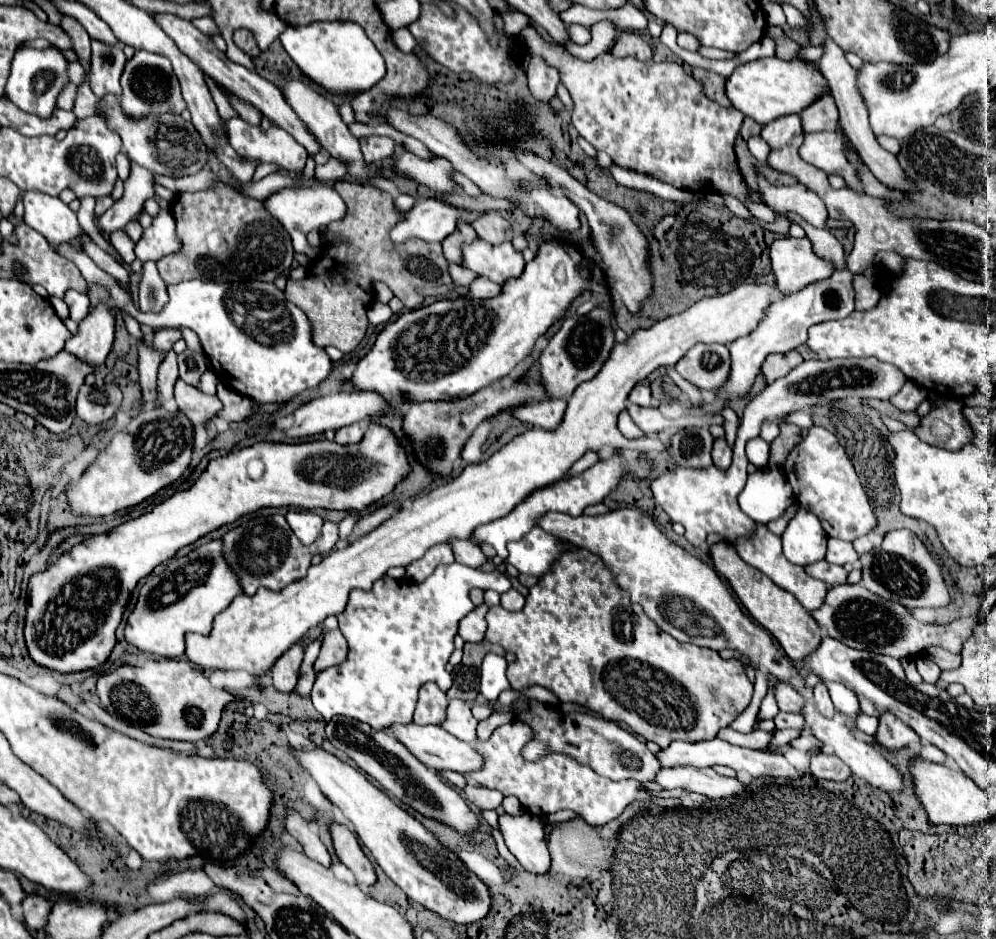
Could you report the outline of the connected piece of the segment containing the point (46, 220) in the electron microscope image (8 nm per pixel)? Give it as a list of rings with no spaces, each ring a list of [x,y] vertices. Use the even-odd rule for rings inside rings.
[[[25,191],[25,223],[39,231],[51,245],[71,241],[83,233],[77,215],[59,199],[41,191]]]

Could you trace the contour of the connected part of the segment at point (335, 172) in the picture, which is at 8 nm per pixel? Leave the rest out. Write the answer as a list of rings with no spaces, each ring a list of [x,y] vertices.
[[[329,159],[327,165],[317,165],[317,169],[315,169],[315,177],[333,179],[333,181],[345,177],[345,173],[347,173],[347,165],[337,159]]]

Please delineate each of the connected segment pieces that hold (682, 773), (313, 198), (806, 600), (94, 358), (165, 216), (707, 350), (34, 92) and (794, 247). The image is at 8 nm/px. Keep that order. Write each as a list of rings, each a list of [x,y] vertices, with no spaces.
[[[673,767],[661,769],[655,779],[665,789],[683,787],[685,791],[697,791],[711,799],[727,799],[737,797],[737,793],[745,793],[747,783],[737,777],[721,777],[713,769],[693,769],[693,767]]]
[[[289,187],[289,189],[281,189],[277,193],[273,193],[271,197],[265,199],[265,209],[269,215],[277,217],[277,221],[285,227],[285,231],[289,233],[295,251],[306,254],[311,260],[315,260],[320,248],[312,248],[307,242],[307,233],[313,229],[323,229],[327,227],[331,221],[343,219],[347,205],[343,203],[343,199],[339,197],[337,191],[333,191],[333,187]]]
[[[759,523],[757,531],[755,531],[755,535],[751,539],[741,539],[739,545],[737,545],[737,553],[745,563],[749,563],[751,567],[755,567],[761,573],[765,573],[775,585],[779,585],[781,589],[793,593],[807,611],[815,611],[825,603],[825,591],[829,591],[829,585],[825,585],[825,581],[817,581],[815,577],[807,577],[805,567],[791,565],[791,561],[787,561],[783,551],[781,551],[781,539],[771,535],[765,529],[765,525]]]
[[[97,305],[87,319],[79,323],[79,333],[65,343],[65,351],[73,353],[87,365],[99,367],[111,351],[115,319],[107,305]]]
[[[161,211],[143,237],[135,245],[135,255],[141,261],[157,261],[169,253],[181,249],[181,239],[177,237],[177,227],[169,211]]]
[[[725,345],[693,347],[679,359],[675,369],[695,387],[717,391],[729,375],[729,351]]]
[[[25,47],[21,53],[15,53],[13,65],[11,65],[11,75],[7,79],[5,95],[9,101],[13,101],[19,109],[33,113],[37,117],[49,117],[57,109],[57,97],[69,83],[67,75],[69,61],[67,57],[57,49],[57,47],[47,47],[47,49],[31,49]]]
[[[783,237],[773,241],[771,265],[783,295],[797,293],[797,289],[805,289],[805,285],[821,281],[833,273],[833,267],[811,251],[811,241],[807,237]]]

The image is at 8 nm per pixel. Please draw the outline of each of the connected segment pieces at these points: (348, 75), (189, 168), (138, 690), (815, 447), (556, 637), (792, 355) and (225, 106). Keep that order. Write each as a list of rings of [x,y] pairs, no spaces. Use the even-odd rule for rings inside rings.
[[[315,21],[305,27],[287,25],[279,39],[299,69],[329,93],[361,93],[377,85],[385,75],[385,61],[381,53],[355,21]]]
[[[113,95],[103,97],[99,103],[101,115],[109,119],[111,129],[115,129],[121,139],[123,139],[123,149],[127,151],[129,159],[135,161],[137,165],[149,169],[153,175],[169,175],[169,177],[183,177],[183,175],[193,175],[203,169],[203,165],[209,159],[209,151],[205,143],[201,141],[199,133],[195,131],[193,123],[185,121],[181,115],[161,115],[161,117],[143,117],[139,121],[129,119],[117,99]]]
[[[149,659],[141,669],[123,665],[113,673],[99,677],[97,693],[101,705],[113,717],[123,719],[155,739],[175,741],[203,741],[211,737],[217,731],[223,707],[233,701],[233,695],[225,689],[211,687],[199,669],[173,659]]]
[[[811,427],[807,437],[789,453],[783,473],[789,479],[797,501],[813,507],[823,523],[823,529],[829,531],[829,537],[855,541],[863,537],[863,533],[867,535],[877,527],[877,517],[869,505],[865,489],[859,483],[853,463],[831,431],[823,427]]]
[[[587,549],[563,553],[557,565],[553,565],[553,571],[541,577],[537,585],[529,589],[525,607],[519,613],[507,611],[501,605],[491,607],[487,613],[485,641],[497,643],[505,649],[505,653],[515,655],[515,661],[511,661],[507,667],[507,679],[513,689],[523,691],[533,685],[541,685],[549,689],[561,703],[577,703],[599,713],[607,721],[623,721],[637,735],[645,737],[647,741],[655,741],[663,749],[669,747],[671,741],[677,741],[677,733],[685,733],[685,741],[691,743],[713,739],[719,729],[727,727],[751,703],[753,697],[753,683],[747,679],[745,667],[739,659],[725,661],[713,649],[693,643],[679,643],[671,635],[661,633],[643,613],[641,605],[633,605],[629,593],[619,589],[603,561]],[[687,697],[691,697],[697,713],[695,725],[693,709],[689,709]]]
[[[789,351],[785,355],[769,355],[763,363],[763,375],[767,383],[773,383],[779,377],[785,377],[793,367],[797,367],[803,361],[803,357],[797,351]]]
[[[204,75],[205,82],[209,88],[213,101],[219,111],[219,115],[224,120],[238,117],[237,112],[231,107],[225,94],[219,89],[215,81],[207,75]]]

